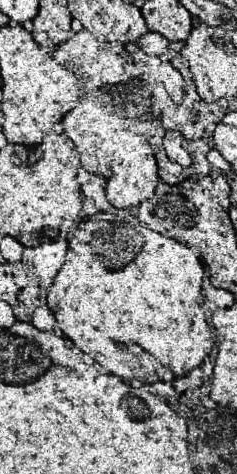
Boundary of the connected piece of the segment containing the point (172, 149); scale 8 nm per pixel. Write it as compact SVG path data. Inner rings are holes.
M178 131L166 133L162 147L164 147L164 153L166 153L166 157L168 157L170 161L182 165L184 169L188 169L188 167L192 165L190 153L188 153L188 149L186 149L186 141L184 141L182 133L178 133Z

